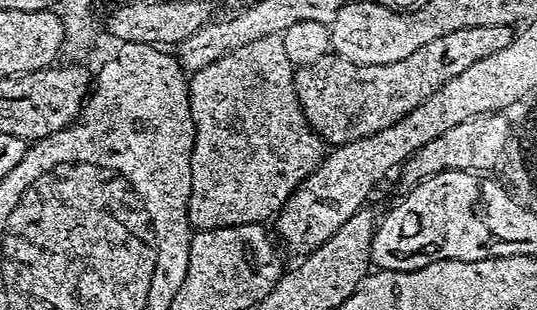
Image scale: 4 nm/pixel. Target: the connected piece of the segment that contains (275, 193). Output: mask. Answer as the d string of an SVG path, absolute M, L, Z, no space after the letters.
M283 36L263 37L254 43L246 43L244 47L238 47L230 55L226 55L214 63L210 63L208 67L202 67L197 73L191 74L188 82L188 102L190 103L190 115L194 119L194 127L196 128L194 151L190 163L190 203L188 204L188 223L193 230L254 225L267 222L267 217L269 219L275 218L279 211L284 208L287 200L290 199L291 193L311 172L319 167L320 162L326 156L326 142L312 130L296 94L296 75L290 59L286 59Z

